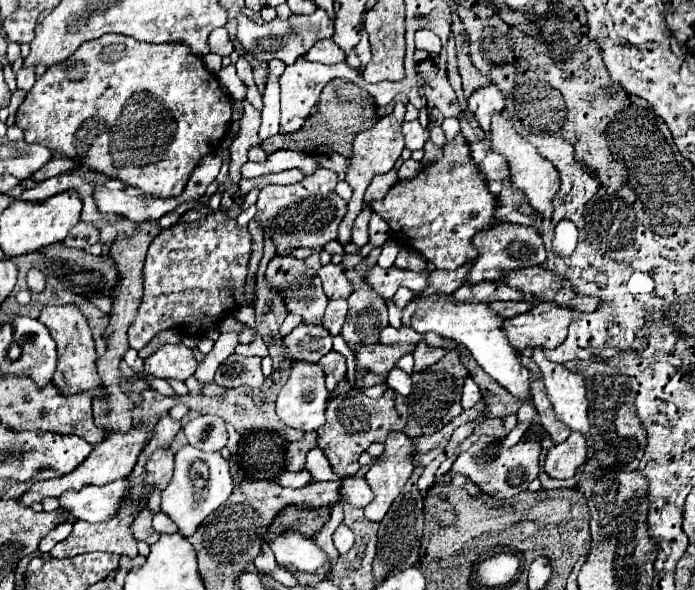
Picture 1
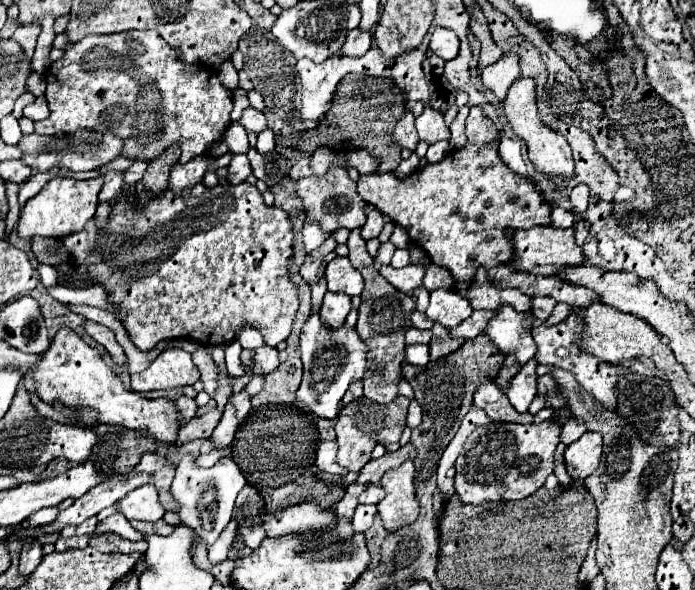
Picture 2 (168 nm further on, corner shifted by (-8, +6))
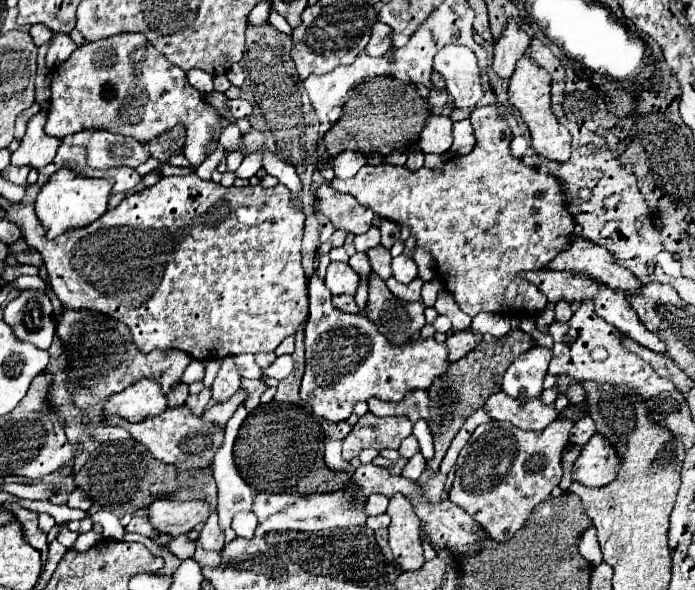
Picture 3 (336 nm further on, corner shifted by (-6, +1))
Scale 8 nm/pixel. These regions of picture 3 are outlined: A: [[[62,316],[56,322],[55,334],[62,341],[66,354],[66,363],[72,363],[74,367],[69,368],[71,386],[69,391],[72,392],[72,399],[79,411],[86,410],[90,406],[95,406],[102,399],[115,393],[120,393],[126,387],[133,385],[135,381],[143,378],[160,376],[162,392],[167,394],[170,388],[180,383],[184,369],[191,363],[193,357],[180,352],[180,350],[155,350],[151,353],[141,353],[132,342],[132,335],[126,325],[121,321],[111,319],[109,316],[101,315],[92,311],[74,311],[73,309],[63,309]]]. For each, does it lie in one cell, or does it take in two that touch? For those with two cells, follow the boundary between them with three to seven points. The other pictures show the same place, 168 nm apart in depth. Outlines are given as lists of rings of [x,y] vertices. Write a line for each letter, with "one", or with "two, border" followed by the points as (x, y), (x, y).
A: one

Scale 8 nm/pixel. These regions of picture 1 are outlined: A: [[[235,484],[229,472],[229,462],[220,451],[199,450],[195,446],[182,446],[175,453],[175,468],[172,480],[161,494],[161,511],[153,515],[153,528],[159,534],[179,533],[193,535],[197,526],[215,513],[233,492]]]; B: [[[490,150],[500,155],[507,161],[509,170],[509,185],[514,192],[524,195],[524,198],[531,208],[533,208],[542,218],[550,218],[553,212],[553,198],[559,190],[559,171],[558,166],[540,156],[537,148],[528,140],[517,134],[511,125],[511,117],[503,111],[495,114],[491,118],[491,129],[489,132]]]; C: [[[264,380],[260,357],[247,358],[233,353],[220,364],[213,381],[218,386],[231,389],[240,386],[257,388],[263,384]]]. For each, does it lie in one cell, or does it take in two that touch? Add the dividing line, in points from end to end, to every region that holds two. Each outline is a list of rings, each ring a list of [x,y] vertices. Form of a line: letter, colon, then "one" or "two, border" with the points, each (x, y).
A: two, border (160, 511), (163, 511), (175, 523), (178, 531)
B: one
C: one

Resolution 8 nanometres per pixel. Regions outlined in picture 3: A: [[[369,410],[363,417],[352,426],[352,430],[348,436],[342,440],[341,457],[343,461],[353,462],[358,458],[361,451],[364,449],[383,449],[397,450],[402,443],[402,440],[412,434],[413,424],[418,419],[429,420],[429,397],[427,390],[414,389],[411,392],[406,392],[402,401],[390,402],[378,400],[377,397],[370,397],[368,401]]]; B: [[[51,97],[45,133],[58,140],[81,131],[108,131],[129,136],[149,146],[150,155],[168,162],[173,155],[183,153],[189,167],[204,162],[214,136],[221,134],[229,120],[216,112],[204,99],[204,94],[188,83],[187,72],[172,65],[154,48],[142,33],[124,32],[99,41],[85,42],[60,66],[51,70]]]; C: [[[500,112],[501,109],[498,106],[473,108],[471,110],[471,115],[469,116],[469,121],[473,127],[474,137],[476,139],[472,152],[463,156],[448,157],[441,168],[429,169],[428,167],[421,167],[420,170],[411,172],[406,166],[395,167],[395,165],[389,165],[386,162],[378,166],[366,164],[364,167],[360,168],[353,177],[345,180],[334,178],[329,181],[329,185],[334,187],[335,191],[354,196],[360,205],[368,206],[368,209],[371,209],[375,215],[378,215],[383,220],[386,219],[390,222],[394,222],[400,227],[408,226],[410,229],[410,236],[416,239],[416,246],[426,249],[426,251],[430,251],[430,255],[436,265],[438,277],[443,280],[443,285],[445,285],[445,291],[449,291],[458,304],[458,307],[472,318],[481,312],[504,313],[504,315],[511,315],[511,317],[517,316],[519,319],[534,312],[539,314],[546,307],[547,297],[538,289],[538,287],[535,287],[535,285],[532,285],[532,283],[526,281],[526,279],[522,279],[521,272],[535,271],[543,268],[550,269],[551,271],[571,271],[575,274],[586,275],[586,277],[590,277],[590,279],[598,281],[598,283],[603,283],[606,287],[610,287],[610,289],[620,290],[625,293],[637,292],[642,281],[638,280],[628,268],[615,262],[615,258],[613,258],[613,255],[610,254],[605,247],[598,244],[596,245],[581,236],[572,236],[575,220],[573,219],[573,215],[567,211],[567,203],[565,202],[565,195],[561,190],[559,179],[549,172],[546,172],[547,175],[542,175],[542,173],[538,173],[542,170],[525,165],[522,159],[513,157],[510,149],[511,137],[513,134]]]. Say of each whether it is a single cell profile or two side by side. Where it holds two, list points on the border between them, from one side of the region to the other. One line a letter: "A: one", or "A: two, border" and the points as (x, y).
A: two, border (368, 410), (378, 416), (402, 415), (412, 424)
B: two, border (148, 145), (156, 136), (176, 124), (181, 124), (184, 127), (185, 133), (182, 152)
C: two, border (572, 236), (567, 247), (558, 252), (546, 264), (547, 267)

